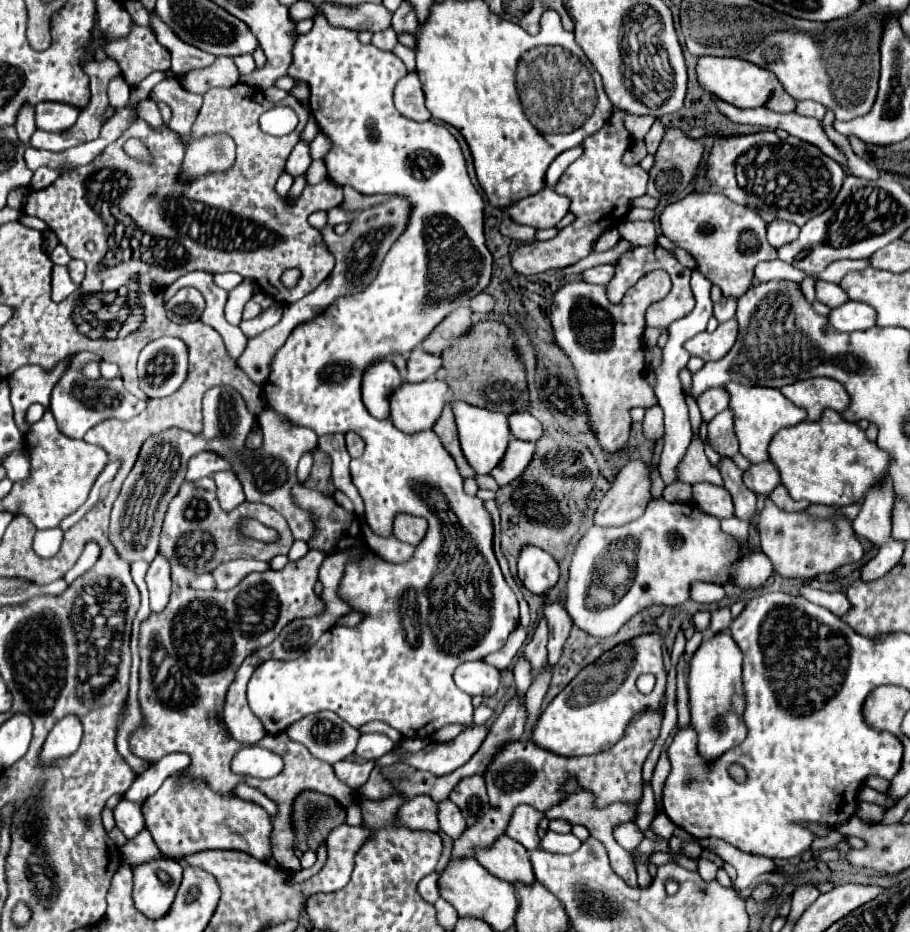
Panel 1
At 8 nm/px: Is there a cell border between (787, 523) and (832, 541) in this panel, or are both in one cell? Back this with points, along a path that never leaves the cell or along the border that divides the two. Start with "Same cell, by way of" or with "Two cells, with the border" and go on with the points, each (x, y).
Same cell, by way of (797, 532)

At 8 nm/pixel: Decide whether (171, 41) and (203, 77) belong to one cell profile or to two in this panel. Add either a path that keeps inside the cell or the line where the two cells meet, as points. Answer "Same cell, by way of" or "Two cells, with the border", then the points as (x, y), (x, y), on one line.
Two cells, with the border (170, 69), (172, 69), (177, 75), (182, 75), (193, 69), (211, 66), (216, 61), (217, 57)

